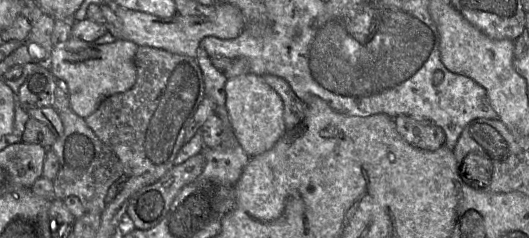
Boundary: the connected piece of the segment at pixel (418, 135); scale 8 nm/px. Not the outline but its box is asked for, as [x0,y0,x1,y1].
[394,115,445,151]

